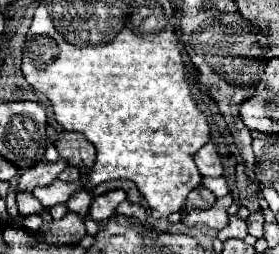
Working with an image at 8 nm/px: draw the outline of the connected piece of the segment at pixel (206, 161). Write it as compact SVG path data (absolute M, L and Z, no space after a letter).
M213 141L205 143L197 153L195 153L195 163L201 171L201 175L209 175L209 177L221 177L223 167L221 167L221 157L217 153L217 147Z

